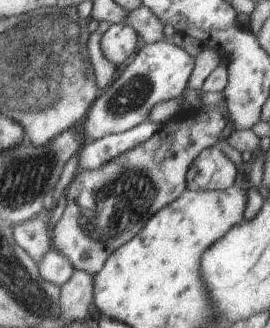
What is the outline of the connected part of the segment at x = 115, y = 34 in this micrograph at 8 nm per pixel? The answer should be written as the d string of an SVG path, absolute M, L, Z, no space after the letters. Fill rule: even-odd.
M112 24L100 39L103 55L114 66L125 63L137 50L136 29L129 24Z

